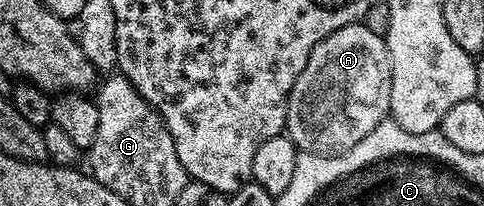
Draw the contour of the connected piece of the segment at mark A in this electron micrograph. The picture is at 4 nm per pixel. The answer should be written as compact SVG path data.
M366 23L350 24L341 30L337 30L333 34L329 34L329 38L322 40L309 54L309 62L305 62L305 70L301 70L301 74L297 78L297 82L293 86L293 90L287 99L287 127L286 135L290 136L295 147L300 152L318 152L321 156L330 156L341 152L351 151L351 145L356 139L357 131L355 127L358 124L362 126L374 126L380 120L386 119L391 111L391 59L389 58L389 50L387 49L386 39L382 35L379 36L371 28L366 28Z

